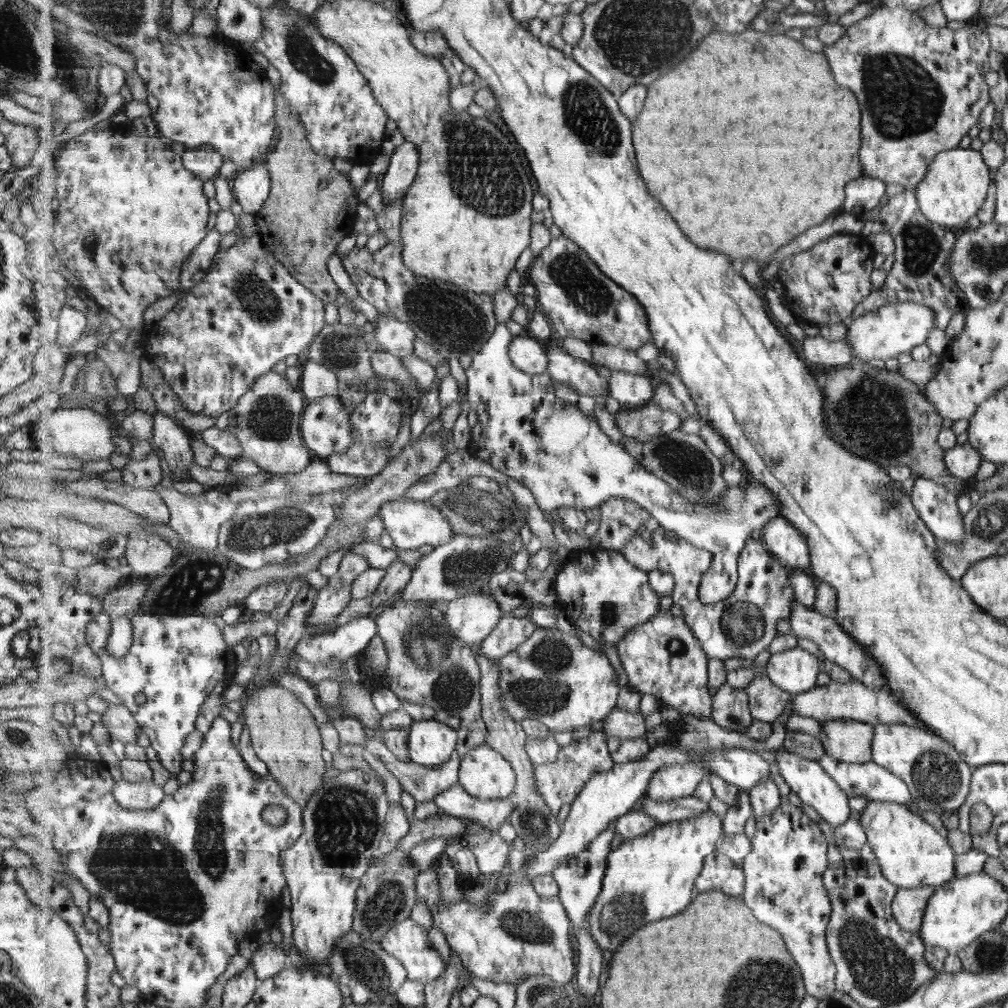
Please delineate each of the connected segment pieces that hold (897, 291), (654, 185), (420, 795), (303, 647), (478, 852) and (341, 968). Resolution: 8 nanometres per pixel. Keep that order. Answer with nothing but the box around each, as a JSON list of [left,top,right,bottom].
[[859,190,968,330],[633,28,865,264],[362,737,462,803],[295,616,377,666],[464,828,510,875],[327,929,408,1007]]

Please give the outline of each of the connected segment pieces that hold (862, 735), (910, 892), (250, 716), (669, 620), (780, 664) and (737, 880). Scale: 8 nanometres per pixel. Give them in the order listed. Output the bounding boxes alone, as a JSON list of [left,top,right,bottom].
[[819,719,876,764],[890,887,935,934],[241,681,329,807],[618,611,713,718],[765,647,821,696],[696,852,746,897]]

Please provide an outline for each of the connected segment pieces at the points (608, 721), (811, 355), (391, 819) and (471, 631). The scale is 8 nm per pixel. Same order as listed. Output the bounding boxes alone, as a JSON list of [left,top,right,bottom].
[[603,707,647,742],[803,335,854,368],[376,804,412,862],[443,591,502,649]]

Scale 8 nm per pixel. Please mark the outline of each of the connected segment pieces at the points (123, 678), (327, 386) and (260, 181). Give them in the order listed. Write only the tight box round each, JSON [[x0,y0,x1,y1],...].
[[97,608,240,774],[300,360,341,403],[232,164,271,215]]

